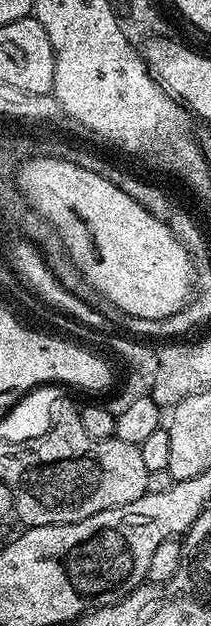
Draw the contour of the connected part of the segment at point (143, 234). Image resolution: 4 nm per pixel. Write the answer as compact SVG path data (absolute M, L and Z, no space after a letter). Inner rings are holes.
M51 156L28 158L19 173L19 186L34 211L58 229L84 284L89 289L93 288L99 296L106 297L112 308L148 321L171 319L185 308L195 289L193 259L165 222L131 199L127 191L84 167Z

